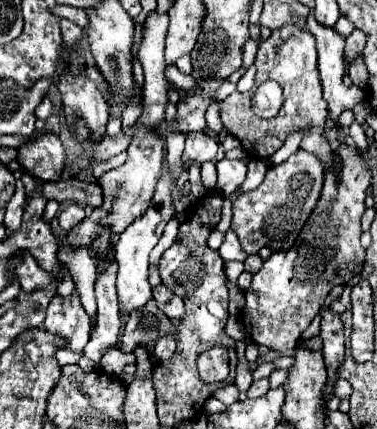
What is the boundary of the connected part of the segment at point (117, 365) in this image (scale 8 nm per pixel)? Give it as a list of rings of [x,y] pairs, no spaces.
[[[119,347],[111,349],[109,353],[105,353],[105,357],[101,359],[101,369],[109,375],[119,377],[123,373],[123,367],[135,363],[135,355],[133,353],[123,353]]]

